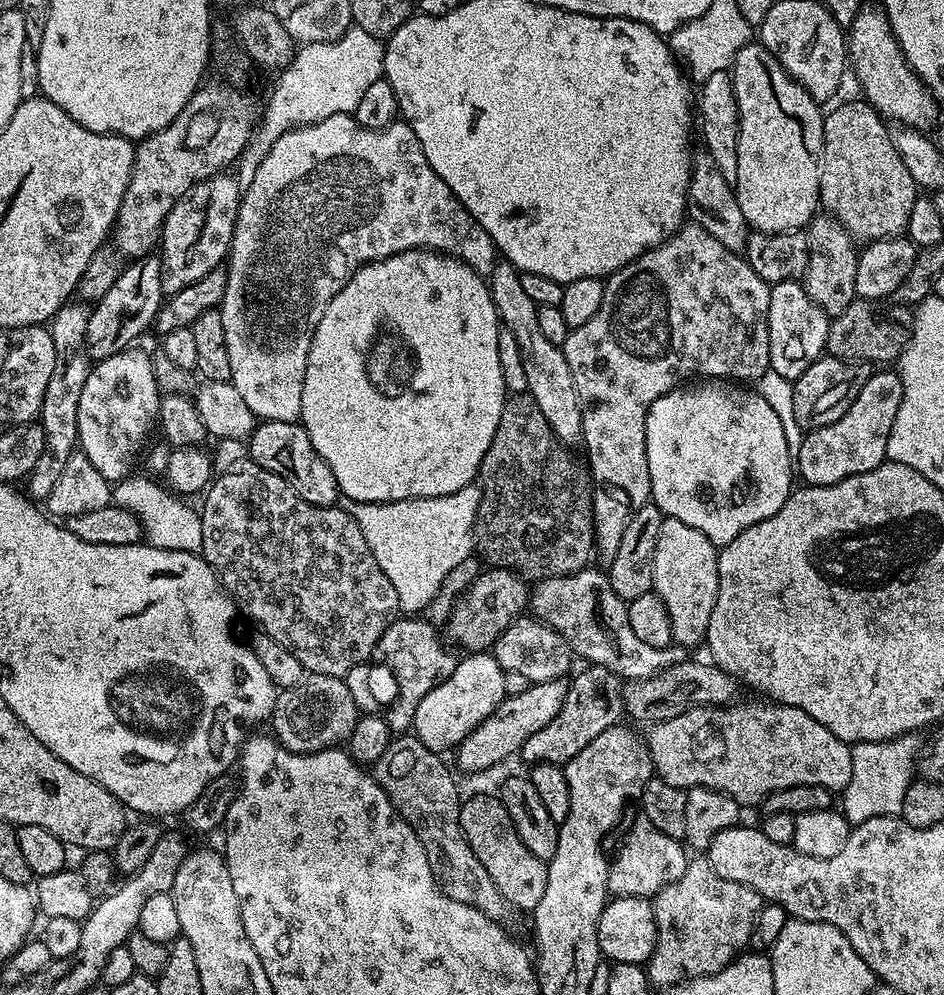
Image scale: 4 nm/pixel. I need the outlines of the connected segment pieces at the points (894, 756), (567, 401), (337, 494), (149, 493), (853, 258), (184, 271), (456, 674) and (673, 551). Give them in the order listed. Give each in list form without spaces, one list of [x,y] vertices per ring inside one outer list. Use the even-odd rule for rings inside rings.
[[[915,735],[898,736],[895,740],[879,740],[853,744],[850,782],[842,789],[842,811],[849,825],[855,826],[879,816],[900,816],[904,795],[914,780],[914,761],[918,756]]]
[[[507,262],[497,263],[490,277],[492,301],[500,316],[503,327],[514,334],[514,342],[518,342],[518,350],[522,350],[522,367],[526,369],[527,395],[534,398],[538,410],[542,410],[542,418],[550,426],[557,440],[565,446],[581,443],[582,410],[578,390],[574,386],[574,374],[570,366],[566,366],[564,349],[559,344],[549,342],[538,326],[538,305],[530,302],[526,289],[522,287],[520,272]]]
[[[277,420],[257,423],[246,441],[246,447],[247,455],[254,463],[278,474],[278,478],[285,480],[306,502],[330,508],[341,499],[342,493],[334,478],[334,470],[330,470],[330,466],[320,457],[318,450],[314,450],[314,442],[310,442],[310,434],[303,424]]]
[[[139,474],[117,481],[111,491],[113,503],[130,512],[140,522],[145,541],[154,548],[178,550],[182,553],[199,553],[202,544],[202,530],[199,513],[186,504],[167,487],[162,488],[153,477]]]
[[[831,214],[813,216],[806,229],[808,265],[802,277],[804,289],[813,302],[830,318],[835,318],[858,299],[854,274],[858,274],[858,244],[846,225]],[[824,215],[824,216],[823,216]],[[856,243],[856,244],[855,244]]]
[[[217,174],[198,181],[188,195],[173,206],[160,229],[158,241],[161,286],[165,294],[176,293],[198,282],[198,278],[206,278],[227,261],[241,195],[235,175]]]
[[[491,651],[474,652],[465,655],[465,660],[461,659],[457,663],[453,673],[445,681],[434,687],[419,703],[418,708],[414,711],[413,724],[411,731],[418,739],[426,745],[431,752],[441,754],[447,753],[446,750],[455,749],[457,744],[469,736],[481,722],[490,718],[494,714],[497,706],[504,701],[506,695],[504,690],[504,667],[497,662],[495,655]]]
[[[664,517],[662,526],[658,526],[658,542],[654,546],[654,578],[652,587],[656,595],[664,600],[666,610],[672,623],[672,639],[677,645],[689,650],[695,649],[695,644],[705,643],[710,614],[714,614],[714,602],[718,598],[718,558],[717,545],[702,534],[702,530],[694,530],[694,526],[686,526],[686,522],[678,522],[678,518]]]

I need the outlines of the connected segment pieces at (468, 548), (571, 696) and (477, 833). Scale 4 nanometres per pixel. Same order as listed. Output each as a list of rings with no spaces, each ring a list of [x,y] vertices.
[[[473,482],[462,486],[462,490],[453,496],[391,500],[385,504],[349,499],[343,501],[344,511],[351,514],[354,522],[358,522],[358,530],[362,530],[366,546],[370,546],[374,558],[378,558],[382,574],[394,582],[401,613],[423,613],[438,594],[450,570],[467,556],[473,555],[481,495],[481,485]]]
[[[593,664],[584,666],[584,669],[571,677],[566,702],[562,702],[562,710],[538,730],[538,734],[530,734],[526,742],[520,747],[519,759],[524,759],[528,766],[533,764],[559,764],[561,766],[568,763],[578,750],[590,746],[602,730],[617,727],[621,723],[620,715],[625,715],[624,690],[625,685],[620,677],[602,666]]]
[[[480,792],[469,800],[467,797],[460,806],[460,829],[464,831],[470,850],[474,850],[478,862],[482,862],[482,866],[486,868],[486,874],[490,874],[501,901],[505,905],[508,903],[521,908],[524,914],[531,913],[538,906],[538,902],[542,902],[542,894],[546,894],[548,866],[545,861],[534,858],[530,850],[526,850],[522,838],[518,838],[518,830],[514,830],[514,822],[510,822],[510,814],[506,814],[506,806],[502,806],[499,795],[487,796]]]

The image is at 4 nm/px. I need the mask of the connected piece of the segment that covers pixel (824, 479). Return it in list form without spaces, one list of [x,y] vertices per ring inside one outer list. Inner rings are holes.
[[[873,371],[872,377],[858,390],[858,398],[850,402],[850,410],[838,418],[838,422],[830,422],[830,426],[822,426],[805,431],[800,441],[799,450],[794,453],[794,468],[805,485],[833,484],[842,482],[854,474],[866,474],[866,470],[874,470],[886,460],[886,442],[890,438],[890,430],[894,426],[894,418],[898,418],[898,406],[902,406],[902,378],[899,371]]]

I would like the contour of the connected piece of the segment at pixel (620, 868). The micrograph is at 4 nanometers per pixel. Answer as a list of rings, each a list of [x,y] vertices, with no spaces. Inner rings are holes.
[[[643,818],[637,820],[637,824],[629,830],[620,853],[617,854],[616,860],[614,856],[608,870],[608,890],[613,897],[655,897],[657,892],[670,886],[670,882],[678,882],[678,878],[682,878],[682,870],[686,870],[690,859],[681,841],[662,834],[662,830],[654,826],[654,822]]]

